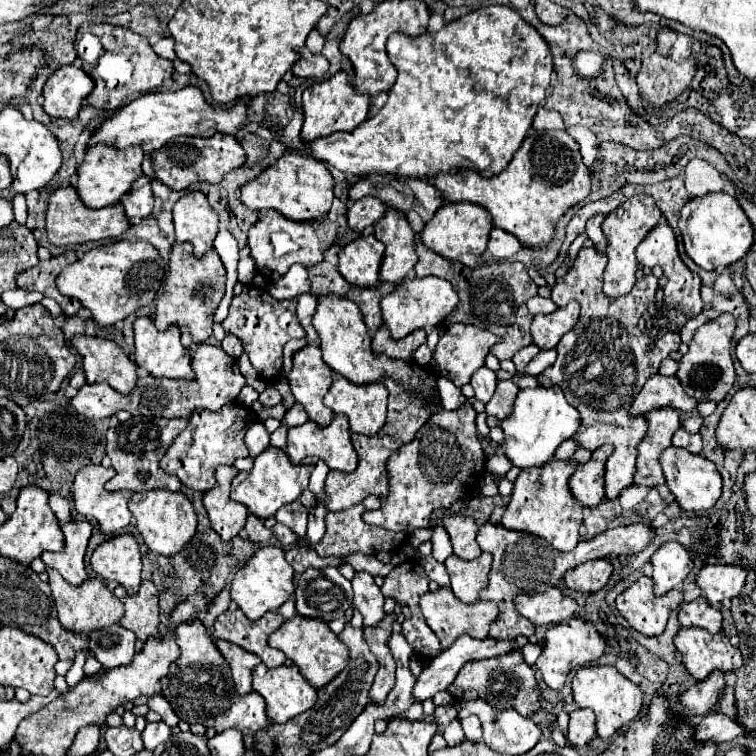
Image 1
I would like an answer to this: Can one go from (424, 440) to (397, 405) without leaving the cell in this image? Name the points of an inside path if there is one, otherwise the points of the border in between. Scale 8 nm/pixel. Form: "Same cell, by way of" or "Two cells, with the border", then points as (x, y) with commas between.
Two cells, with the border (382, 500), (389, 492), (386, 466), (388, 458), (404, 446), (404, 444), (411, 442), (418, 433), (418, 430), (422, 428), (432, 414), (443, 410)

